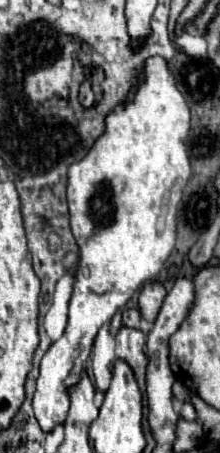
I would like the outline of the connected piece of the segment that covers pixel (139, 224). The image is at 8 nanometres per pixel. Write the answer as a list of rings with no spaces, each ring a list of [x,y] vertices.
[[[161,57],[147,59],[145,81],[137,89],[135,97],[117,107],[105,123],[105,133],[95,141],[87,157],[69,167],[67,201],[71,213],[71,231],[79,245],[79,265],[73,285],[73,297],[69,301],[69,323],[65,335],[55,341],[41,361],[41,375],[37,379],[37,391],[33,397],[33,411],[43,431],[51,431],[65,421],[69,411],[69,389],[75,387],[85,371],[93,341],[99,329],[123,307],[147,281],[151,281],[161,269],[175,247],[177,233],[177,205],[181,201],[183,187],[189,181],[191,167],[187,157],[187,131],[189,109],[183,95],[171,79],[167,61]]]

